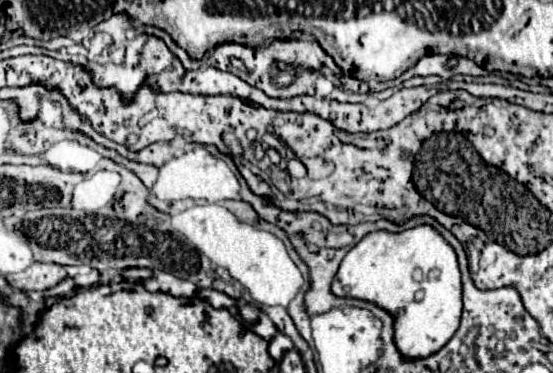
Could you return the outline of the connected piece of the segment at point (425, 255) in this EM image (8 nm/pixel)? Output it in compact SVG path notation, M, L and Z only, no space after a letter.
M430 225L400 233L374 231L364 235L344 257L332 293L372 301L394 315L394 341L408 357L428 357L456 333L462 315L462 281L452 245Z

